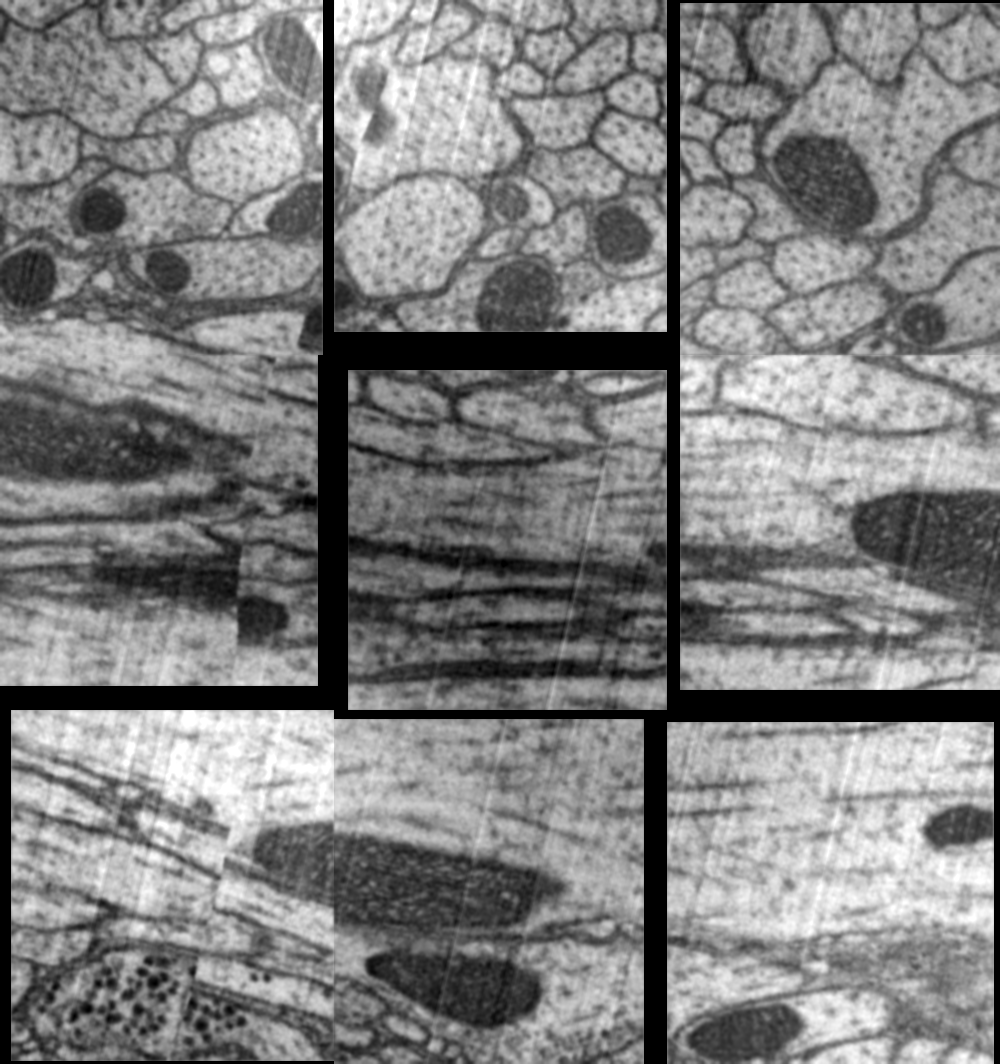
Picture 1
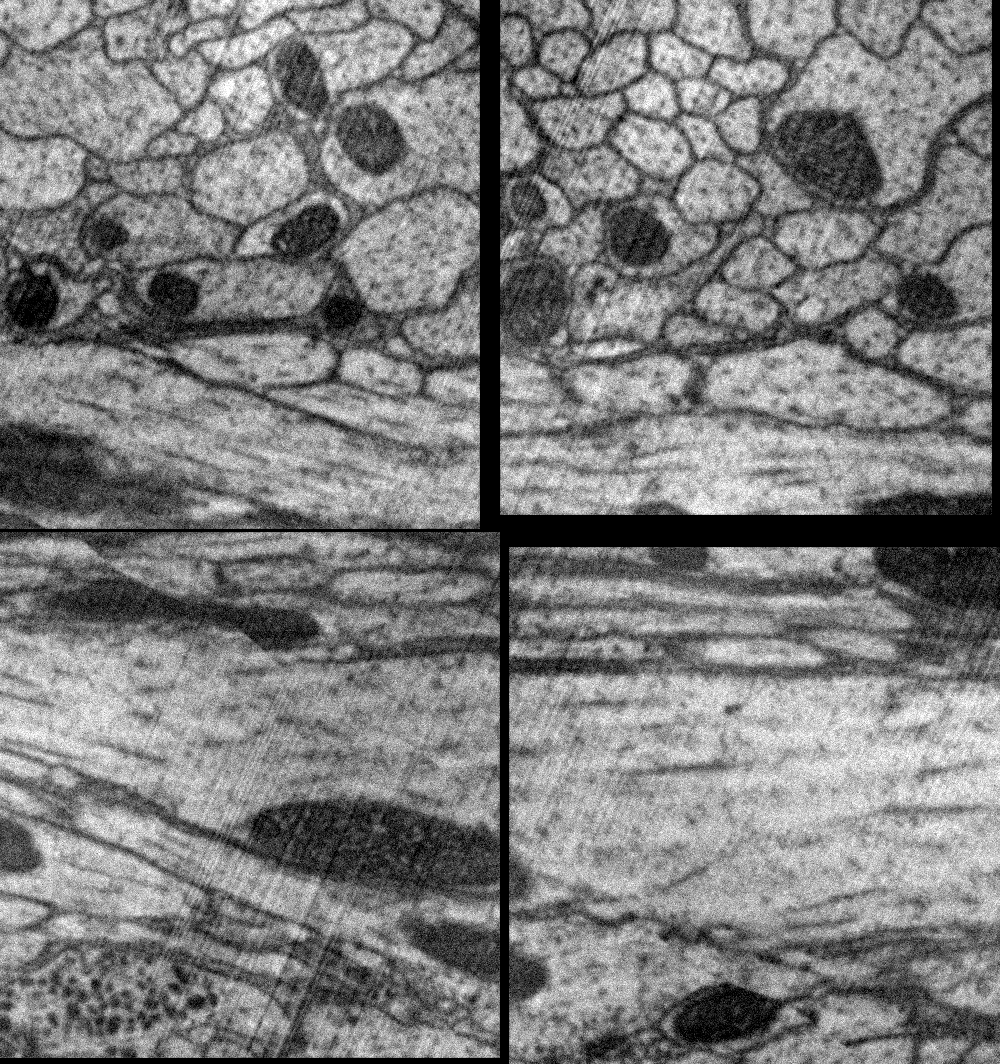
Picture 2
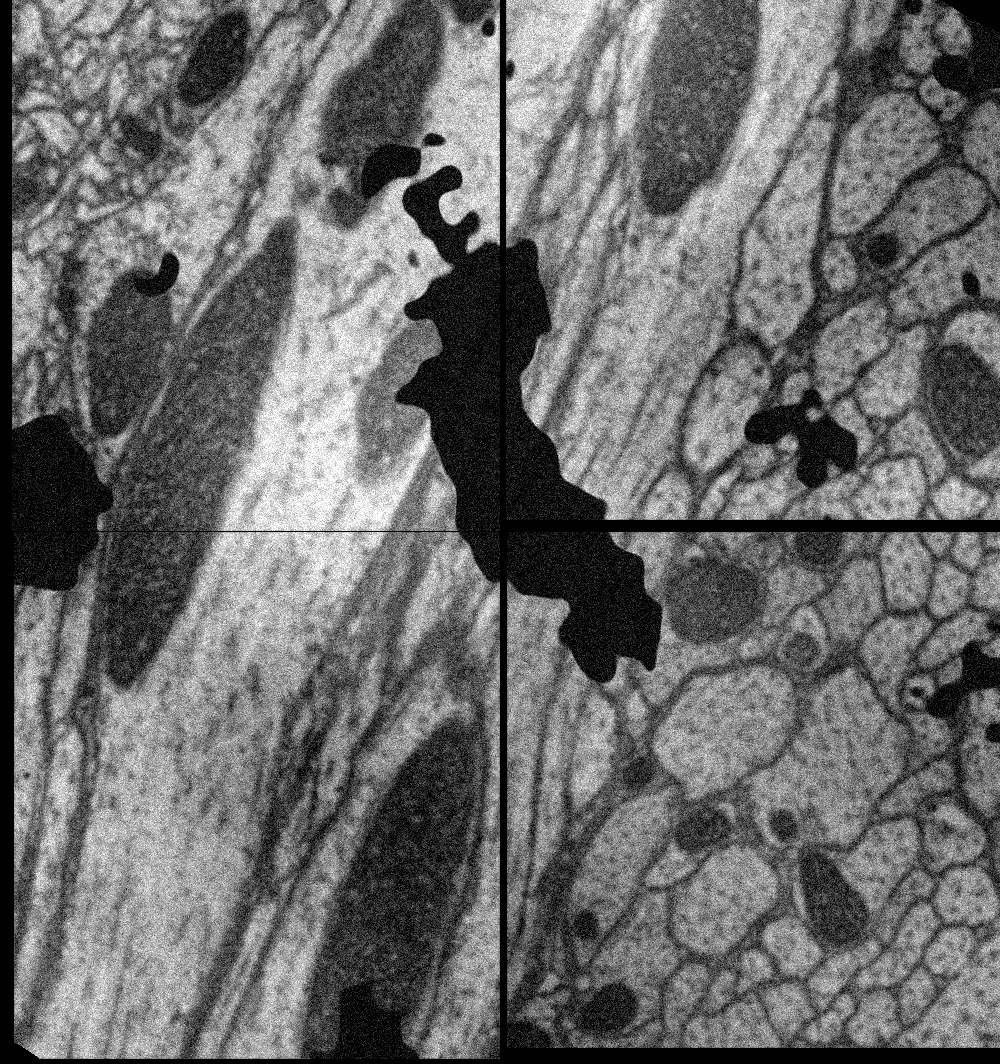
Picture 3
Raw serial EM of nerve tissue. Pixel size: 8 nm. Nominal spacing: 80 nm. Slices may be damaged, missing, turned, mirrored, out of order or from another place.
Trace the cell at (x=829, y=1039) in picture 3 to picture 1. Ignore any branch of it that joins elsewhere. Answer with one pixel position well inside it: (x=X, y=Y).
(x=186, y=11)

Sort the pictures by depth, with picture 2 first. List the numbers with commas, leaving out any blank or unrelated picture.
2, 1, 3

